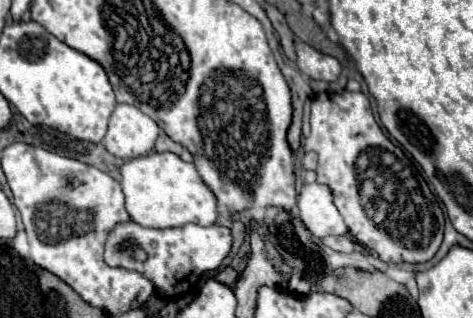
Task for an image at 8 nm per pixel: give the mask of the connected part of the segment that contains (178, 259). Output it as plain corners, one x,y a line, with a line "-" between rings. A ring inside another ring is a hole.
126,221
126,223
118,223
110,231
104,245
104,261
110,267
122,267
122,269
138,271
140,275
146,275
146,279
150,279
156,291
164,297
178,297
184,291
188,291
192,285
196,285
196,281
206,271
216,271
222,265
222,261
230,255
230,249
232,249
232,231
218,223
210,227
190,223
176,229
146,229
146,227
140,227
138,223
-
124,239
136,241
136,245
140,245
148,253
148,259
136,261
128,253
118,251
116,245

